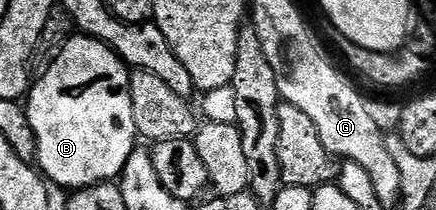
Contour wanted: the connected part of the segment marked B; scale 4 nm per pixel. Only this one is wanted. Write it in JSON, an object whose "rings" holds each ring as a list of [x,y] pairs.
{"rings":[[[72,35],[42,73],[43,78],[32,84],[25,101],[27,118],[37,143],[38,172],[52,186],[60,185],[66,191],[114,182],[137,147],[133,99],[127,90],[131,78],[128,66],[105,43],[92,37]]]}

